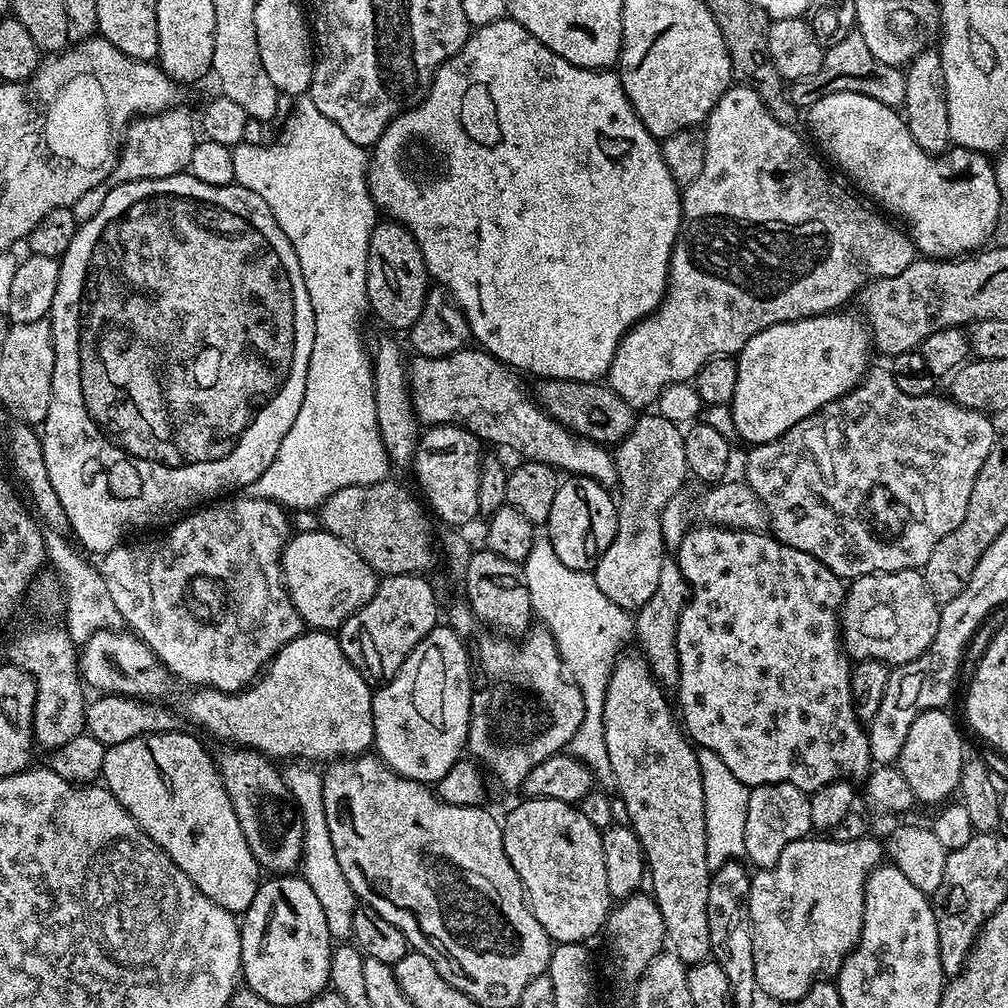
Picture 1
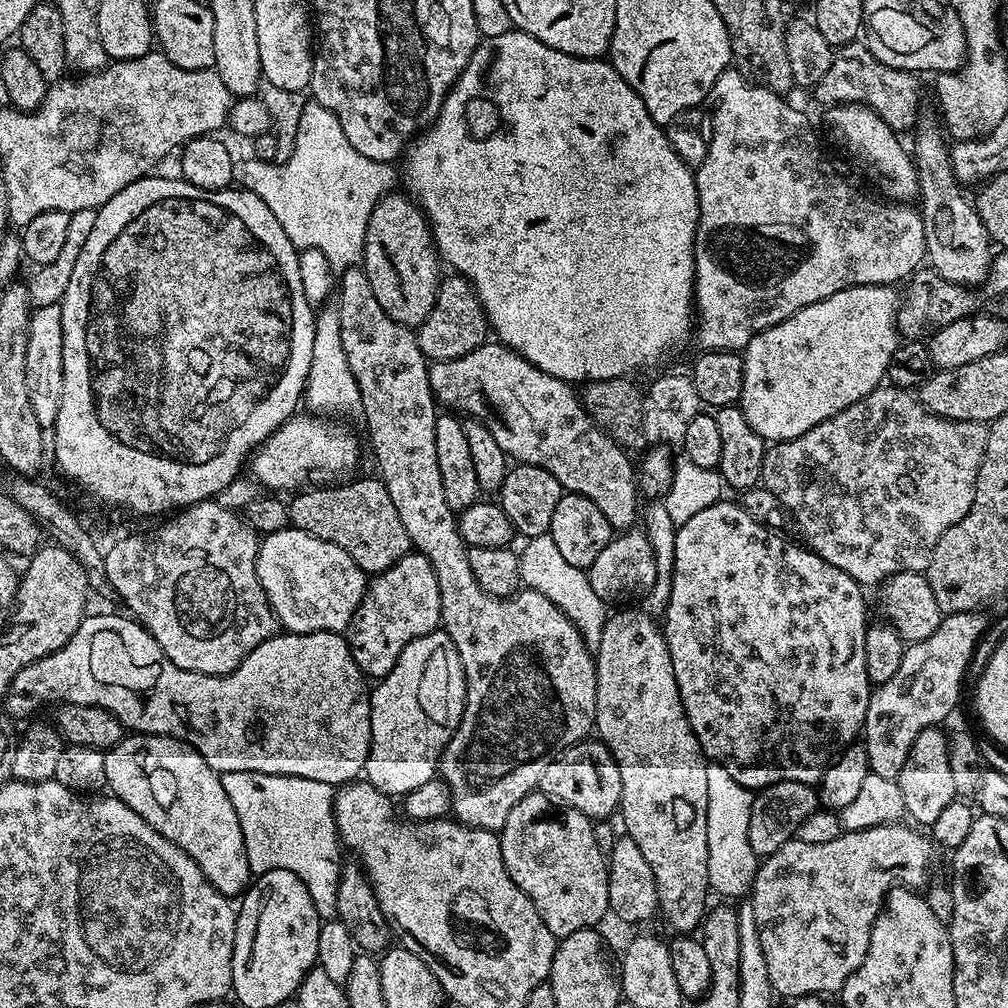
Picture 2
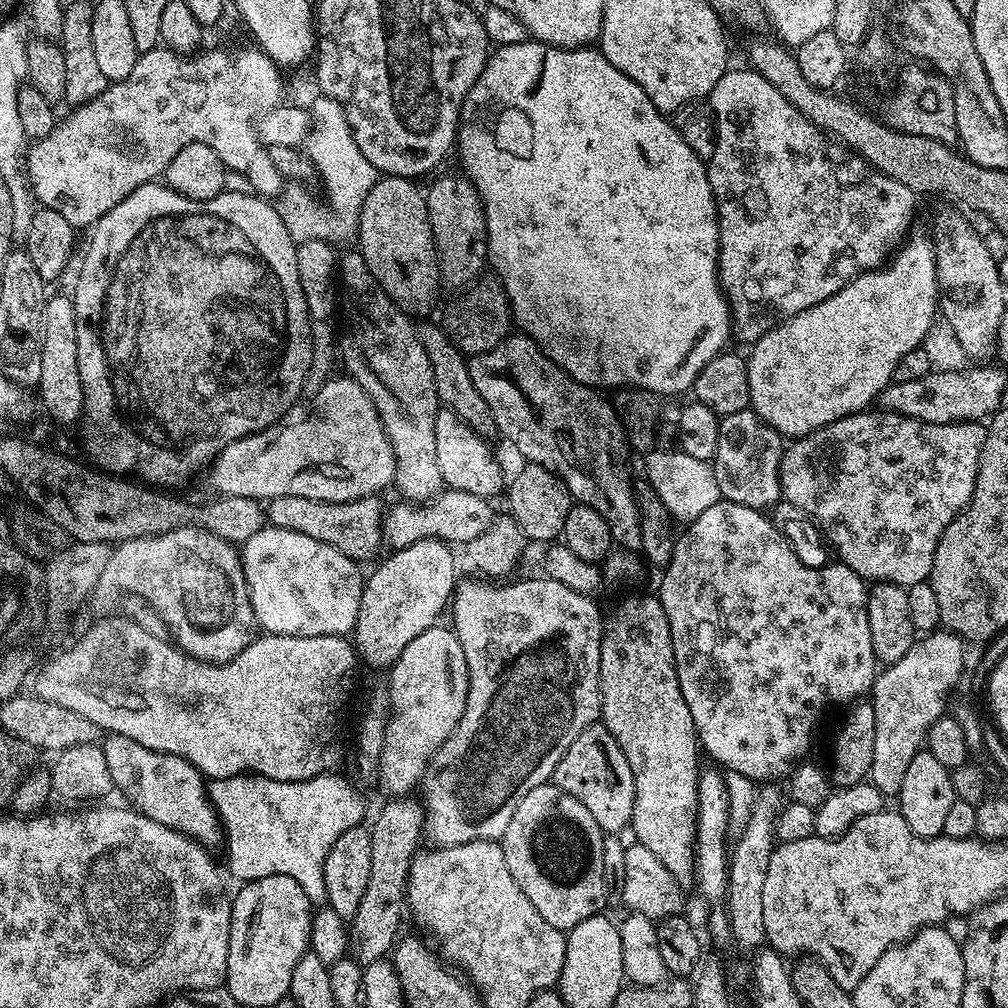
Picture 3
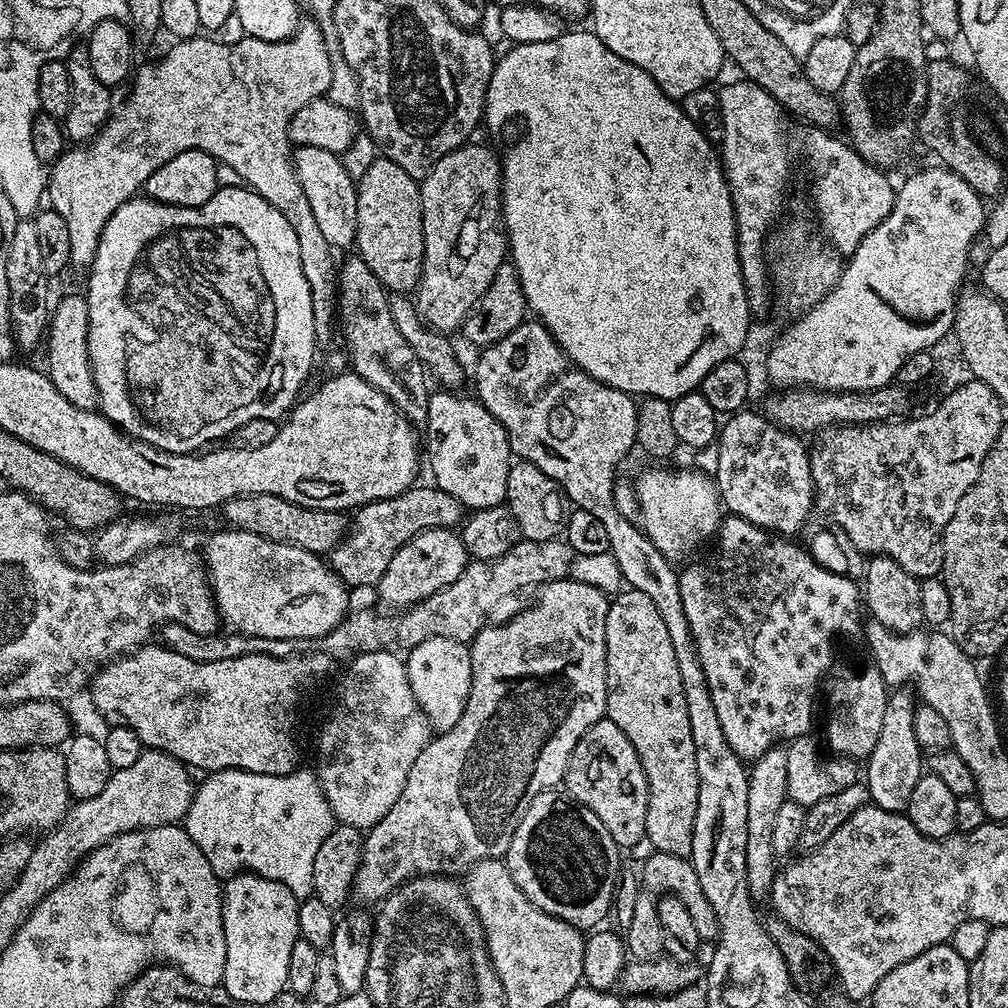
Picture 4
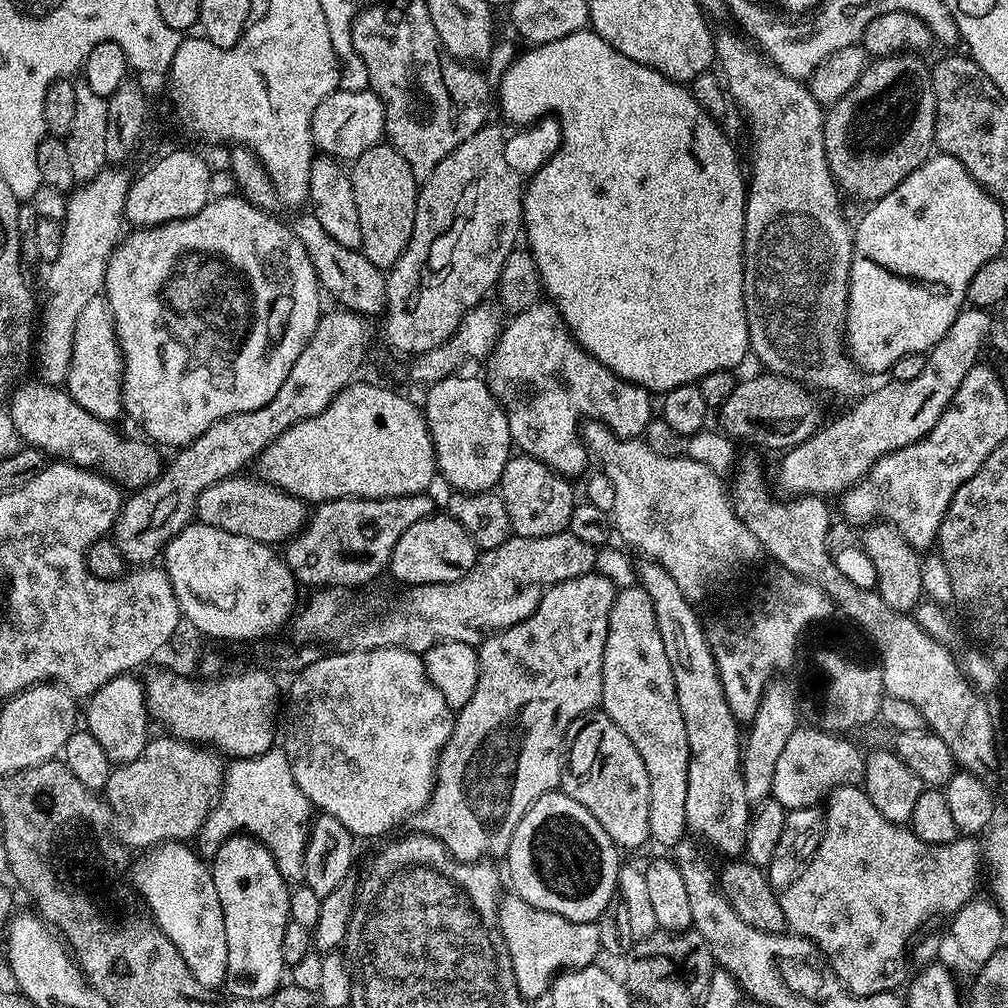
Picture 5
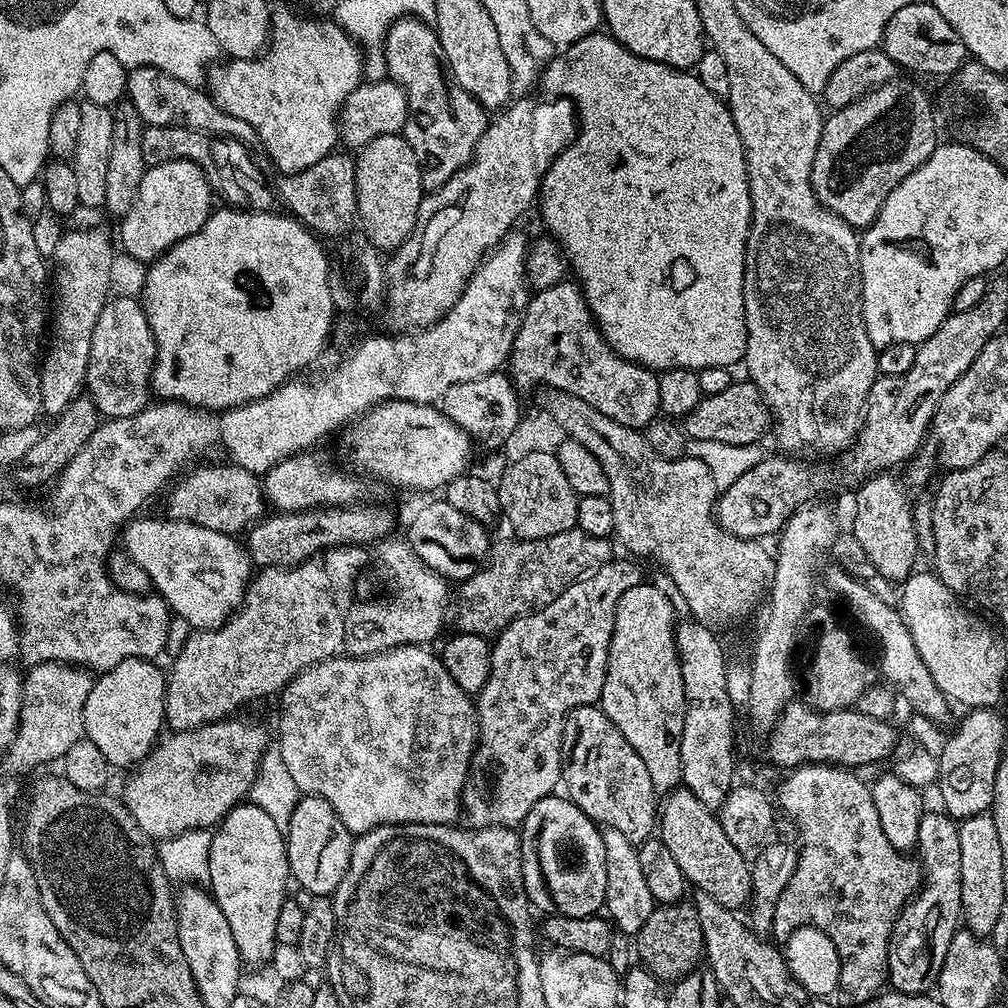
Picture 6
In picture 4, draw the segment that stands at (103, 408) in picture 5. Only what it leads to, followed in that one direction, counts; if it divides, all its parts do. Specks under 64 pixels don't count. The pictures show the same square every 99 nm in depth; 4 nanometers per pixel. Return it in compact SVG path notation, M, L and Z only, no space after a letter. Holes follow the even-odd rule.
M83 295L64 296L57 304L55 301L46 329L46 348L47 344L46 371L54 386L58 386L58 394L74 402L74 406L95 409L98 404L96 383L88 361L88 302Z

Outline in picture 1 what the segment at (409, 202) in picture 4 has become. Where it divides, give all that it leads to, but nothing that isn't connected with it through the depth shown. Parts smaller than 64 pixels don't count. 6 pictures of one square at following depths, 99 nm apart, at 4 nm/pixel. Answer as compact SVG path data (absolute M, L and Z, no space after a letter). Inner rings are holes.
M381 219L370 234L368 247L368 307L371 315L392 328L410 330L414 322L418 322L418 314L422 314L429 287L428 267L414 234L394 219Z

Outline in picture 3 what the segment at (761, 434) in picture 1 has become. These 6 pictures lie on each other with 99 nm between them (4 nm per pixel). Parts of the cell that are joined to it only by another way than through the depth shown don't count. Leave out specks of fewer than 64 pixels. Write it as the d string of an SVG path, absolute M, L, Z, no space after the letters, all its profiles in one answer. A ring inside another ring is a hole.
M927 235L914 236L905 239L900 247L895 249L891 259L883 266L875 268L872 272L864 272L862 275L856 276L849 284L842 286L842 290L838 290L838 294L834 294L830 298L810 306L810 310L802 310L802 314L782 322L777 328L772 328L762 339L751 345L749 352L752 353L747 353L746 356L748 373L750 374L750 398L752 399L750 407L774 430L778 430L781 436L785 438L799 438L810 434L814 430L818 430L822 426L826 426L830 422L838 422L838 418L846 418L855 412L865 411L879 396L882 389L887 384L893 383L894 366L898 366L898 361L905 354L910 354L910 350L921 347L925 343L924 339L927 338L928 331L932 328L932 323L938 320L936 251L932 249L932 241Z

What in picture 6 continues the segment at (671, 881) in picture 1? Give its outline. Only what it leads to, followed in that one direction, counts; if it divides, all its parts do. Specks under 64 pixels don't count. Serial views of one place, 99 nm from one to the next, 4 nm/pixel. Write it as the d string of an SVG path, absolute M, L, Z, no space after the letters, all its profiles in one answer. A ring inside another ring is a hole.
M642 582L638 586L630 586L630 590L626 590L626 594L622 594L622 598L618 600L618 606L616 607L614 634L608 647L608 673L606 674L606 682L602 686L602 694L598 701L598 707L604 711L606 718L610 718L610 722L614 722L614 726L618 726L618 730L622 730L622 738L626 738L626 742L630 742L630 746L634 746L634 750L638 750L638 758L642 758L642 763L646 765L646 770L650 773L650 782L657 794L667 794L681 783L682 730L684 729L684 719L686 718L686 694L682 690L680 655L676 649L676 625L678 623L678 617L676 617L676 608L672 605L673 597L671 595L669 596L658 585L648 584L648 582Z

